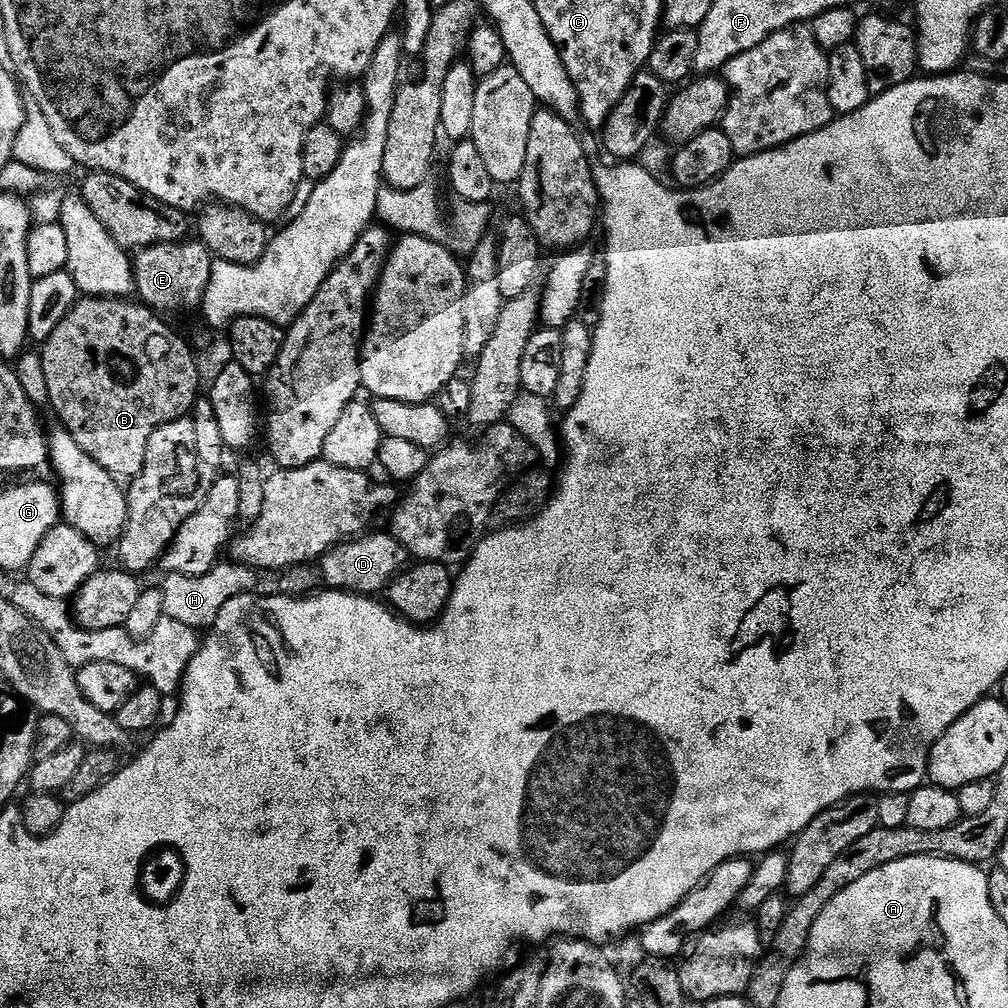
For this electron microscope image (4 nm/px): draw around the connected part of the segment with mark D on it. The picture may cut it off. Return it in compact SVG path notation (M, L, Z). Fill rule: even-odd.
M368 530L355 538L341 540L320 557L320 578L329 589L375 597L383 593L405 567L406 553L398 538L388 530L372 531Z

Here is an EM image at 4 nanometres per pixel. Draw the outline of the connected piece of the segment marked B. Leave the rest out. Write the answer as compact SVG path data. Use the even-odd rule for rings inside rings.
M124 298L77 299L58 330L42 344L48 404L56 411L57 421L98 466L117 478L138 475L146 462L150 434L166 422L189 415L198 399L196 391L202 388L198 360L192 357L191 346L171 332L151 308L140 302L128 303L132 302Z

